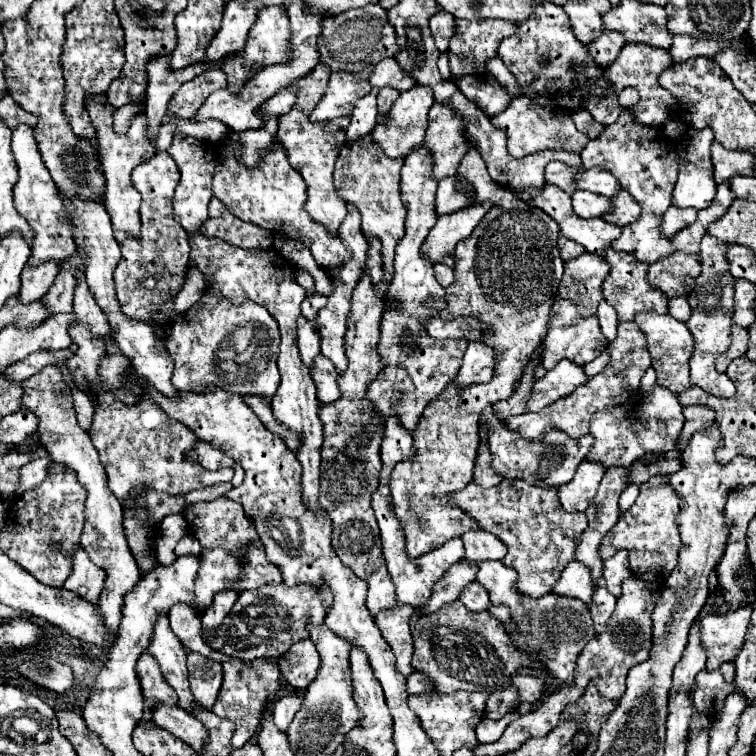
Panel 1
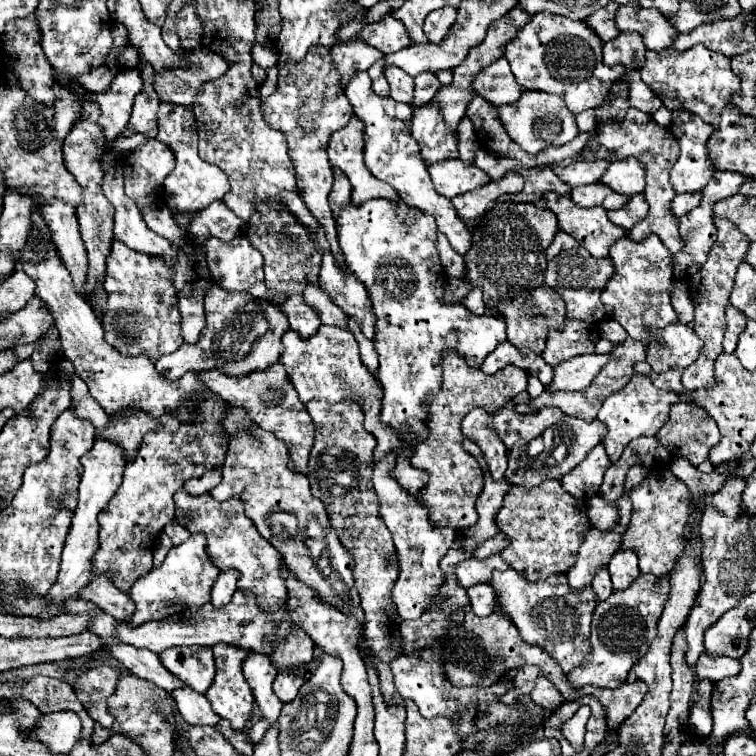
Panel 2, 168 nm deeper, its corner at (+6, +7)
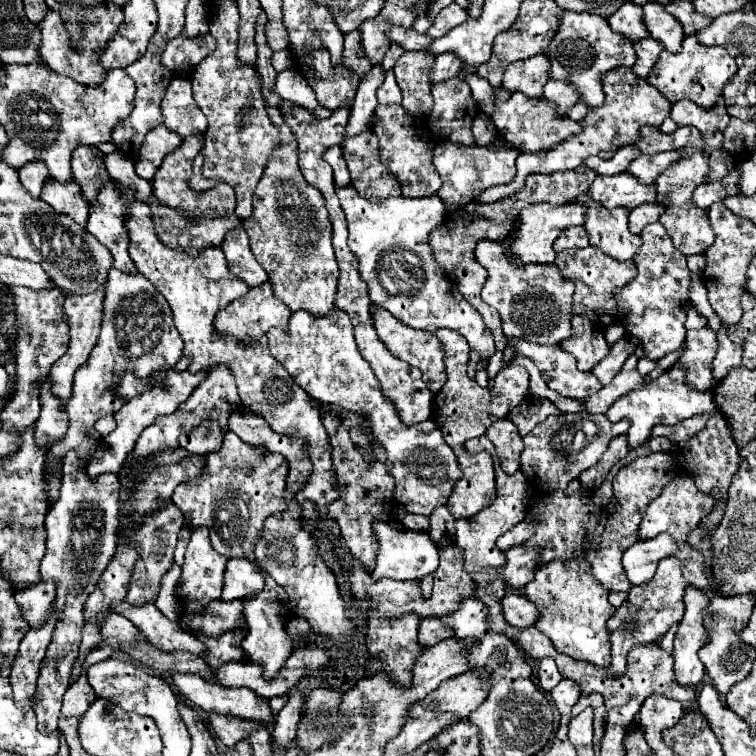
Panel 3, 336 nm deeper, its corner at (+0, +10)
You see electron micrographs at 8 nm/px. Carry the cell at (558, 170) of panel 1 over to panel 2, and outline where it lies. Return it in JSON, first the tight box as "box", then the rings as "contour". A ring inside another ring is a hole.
{"box":[550,161,610,187],"contour":[[[574,161],[570,165],[550,165],[554,169],[554,173],[558,173],[558,177],[562,181],[566,181],[566,185],[570,187],[578,187],[578,185],[588,185],[588,183],[598,183],[600,177],[604,175],[606,167],[610,163],[608,161],[592,161],[592,163],[586,163],[586,161]]]}

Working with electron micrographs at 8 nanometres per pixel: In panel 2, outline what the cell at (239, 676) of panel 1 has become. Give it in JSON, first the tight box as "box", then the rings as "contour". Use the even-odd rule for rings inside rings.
{"box":[206,645,254,731],"contour":[[[214,645],[212,651],[214,651],[214,661],[216,661],[216,677],[214,677],[214,683],[212,683],[210,691],[206,693],[206,697],[216,715],[226,717],[232,723],[234,731],[244,731],[246,723],[250,719],[252,707],[254,707],[254,693],[242,673],[242,663],[250,655],[250,651],[234,649],[232,645]]]}

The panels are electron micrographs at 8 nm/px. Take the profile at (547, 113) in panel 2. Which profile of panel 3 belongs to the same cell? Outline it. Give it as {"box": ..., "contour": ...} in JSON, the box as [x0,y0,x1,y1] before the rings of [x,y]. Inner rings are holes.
{"box":[544,80,580,114],"contour":[[[548,80],[548,84],[544,86],[544,98],[554,102],[558,106],[560,114],[566,114],[568,108],[572,108],[572,104],[580,98],[576,94],[576,90],[572,90],[572,86],[568,86],[568,82],[556,82],[556,80]]]}

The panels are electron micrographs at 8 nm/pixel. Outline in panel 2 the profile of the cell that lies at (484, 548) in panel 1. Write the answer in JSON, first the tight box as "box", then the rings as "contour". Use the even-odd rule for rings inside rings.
{"box":[472,533,508,559],"contour":[[[498,533],[496,537],[492,539],[486,539],[482,545],[478,545],[478,549],[474,549],[472,557],[478,557],[478,559],[486,559],[490,555],[496,555],[500,553],[504,547],[508,545],[508,537],[504,537],[504,533]]]}

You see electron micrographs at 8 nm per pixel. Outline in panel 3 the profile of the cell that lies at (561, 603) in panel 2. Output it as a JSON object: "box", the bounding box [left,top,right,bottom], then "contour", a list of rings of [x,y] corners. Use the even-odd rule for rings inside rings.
{"box":[526,558,616,668],"contour":[[[584,558],[572,562],[548,562],[548,566],[542,566],[536,572],[536,578],[530,584],[526,584],[526,598],[532,600],[540,610],[536,628],[552,640],[558,652],[606,668],[610,662],[610,634],[606,622],[616,612],[616,608],[608,602],[610,592],[604,590],[604,586],[600,586],[600,582],[596,582],[596,578],[592,578],[590,572],[590,564]]]}

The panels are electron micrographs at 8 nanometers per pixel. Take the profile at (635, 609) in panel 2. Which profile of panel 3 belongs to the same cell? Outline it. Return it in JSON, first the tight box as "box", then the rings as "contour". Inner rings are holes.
{"box":[608,556,688,676],"contour":[[[672,556],[660,560],[658,570],[654,574],[654,578],[646,584],[640,586],[632,586],[628,592],[628,600],[616,610],[616,614],[608,620],[608,628],[610,628],[610,642],[612,642],[612,672],[616,676],[624,674],[626,670],[626,654],[632,646],[636,644],[648,644],[648,642],[656,642],[660,640],[668,628],[672,624],[678,624],[684,616],[684,588],[688,586],[688,582],[682,576],[680,570],[680,562]]]}

